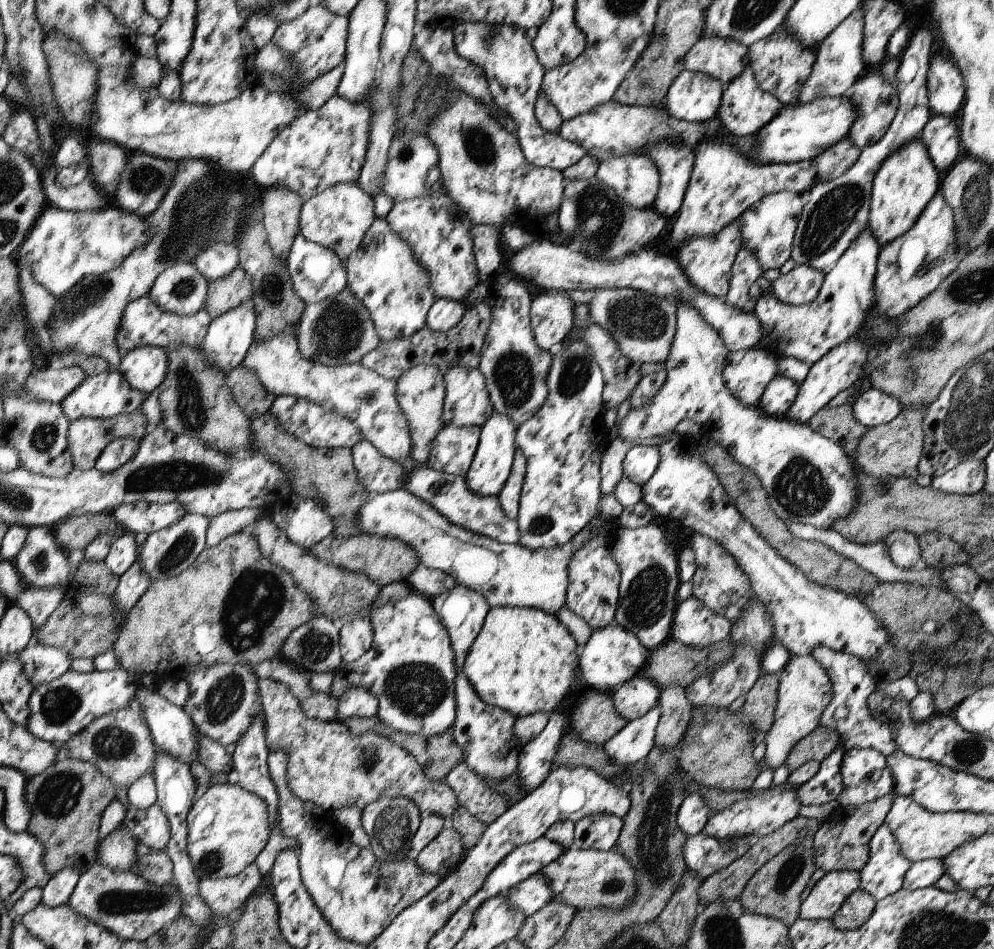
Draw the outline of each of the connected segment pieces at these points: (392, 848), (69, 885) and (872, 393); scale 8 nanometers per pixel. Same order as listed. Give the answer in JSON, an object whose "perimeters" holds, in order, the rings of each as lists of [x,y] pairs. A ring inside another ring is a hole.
{"perimeters":[[[[382,796],[362,809],[361,824],[371,842],[370,850],[380,862],[400,862],[408,858],[412,848],[412,838],[421,822],[420,810],[410,798]]],[[[70,866],[56,872],[48,880],[46,887],[42,889],[42,904],[50,906],[50,908],[67,904],[80,877],[78,870],[70,868]]],[[[868,388],[852,404],[854,417],[867,429],[888,424],[900,414],[902,404],[894,396],[876,388]]]]}

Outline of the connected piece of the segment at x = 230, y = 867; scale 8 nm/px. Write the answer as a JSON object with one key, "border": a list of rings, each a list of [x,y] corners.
{"border":[[[213,784],[201,790],[187,817],[186,852],[199,880],[222,879],[242,873],[269,841],[269,810],[264,799],[238,784]]]}

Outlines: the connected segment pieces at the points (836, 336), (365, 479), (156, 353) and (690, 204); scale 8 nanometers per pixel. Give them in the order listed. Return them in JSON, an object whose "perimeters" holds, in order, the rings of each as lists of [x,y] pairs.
{"perimeters":[[[[866,224],[866,230],[858,234],[858,238],[825,274],[820,292],[810,304],[793,306],[780,302],[774,296],[771,282],[760,277],[758,282],[762,294],[757,300],[750,298],[750,302],[754,302],[754,313],[762,324],[764,336],[768,336],[768,349],[778,353],[780,358],[790,356],[812,366],[834,346],[850,340],[852,336],[862,336],[870,344],[874,340],[890,342],[898,334],[899,326],[896,326],[896,320],[888,318],[886,314],[874,312],[874,276],[879,250],[878,238],[874,238],[870,224]]],[[[360,440],[352,449],[353,466],[357,470],[358,482],[366,488],[369,495],[378,495],[384,492],[402,489],[404,486],[404,468],[388,456],[383,456],[370,442]]],[[[136,346],[121,357],[118,372],[125,376],[133,389],[152,394],[164,382],[166,370],[169,370],[169,358],[164,349]]],[[[720,116],[710,120],[710,128],[696,144],[694,166],[690,182],[678,215],[673,219],[672,240],[676,249],[690,238],[714,236],[718,230],[734,222],[752,204],[759,202],[767,195],[782,191],[805,194],[817,181],[816,166],[812,160],[792,164],[756,164],[748,157],[739,154],[730,144],[727,130],[722,130],[724,122]]]]}

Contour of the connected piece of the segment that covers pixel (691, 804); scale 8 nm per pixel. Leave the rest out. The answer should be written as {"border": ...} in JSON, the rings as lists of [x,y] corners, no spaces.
{"border":[[[690,792],[683,799],[677,813],[677,826],[687,836],[698,835],[702,833],[706,822],[714,815],[714,810],[710,810],[710,807],[704,800],[703,794]]]}

